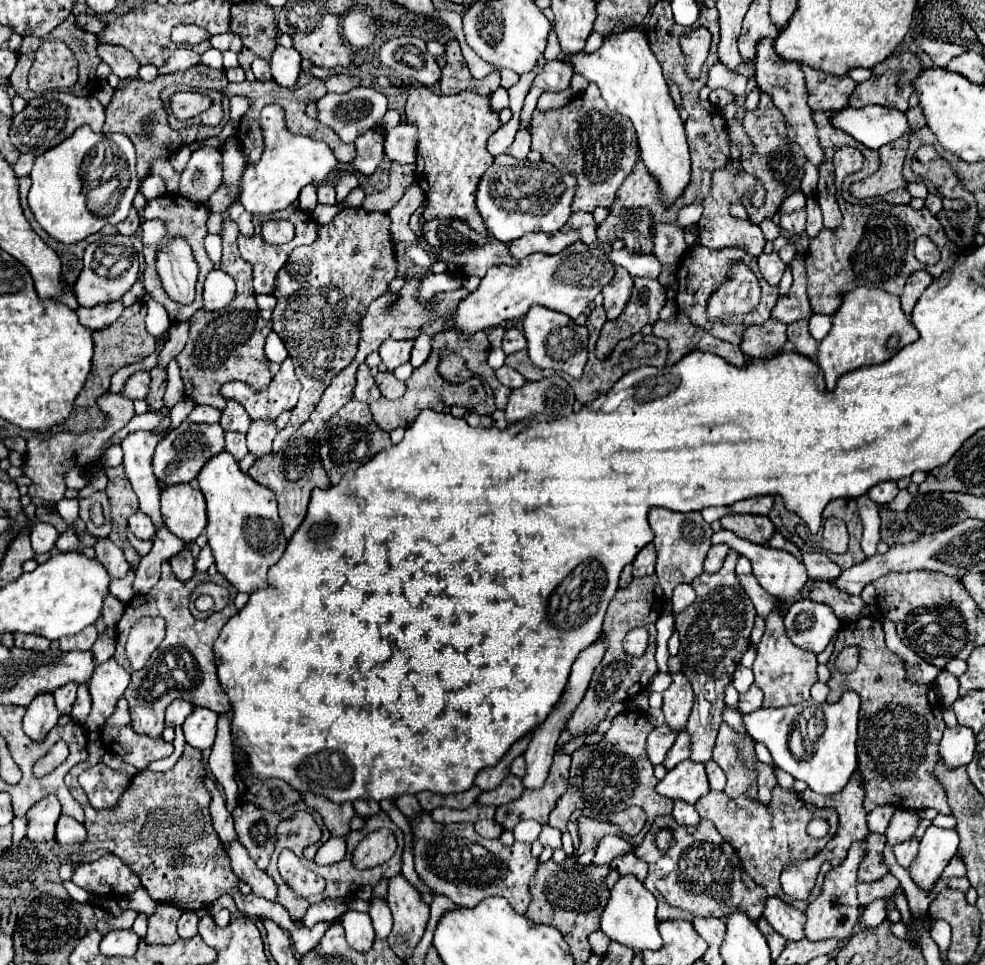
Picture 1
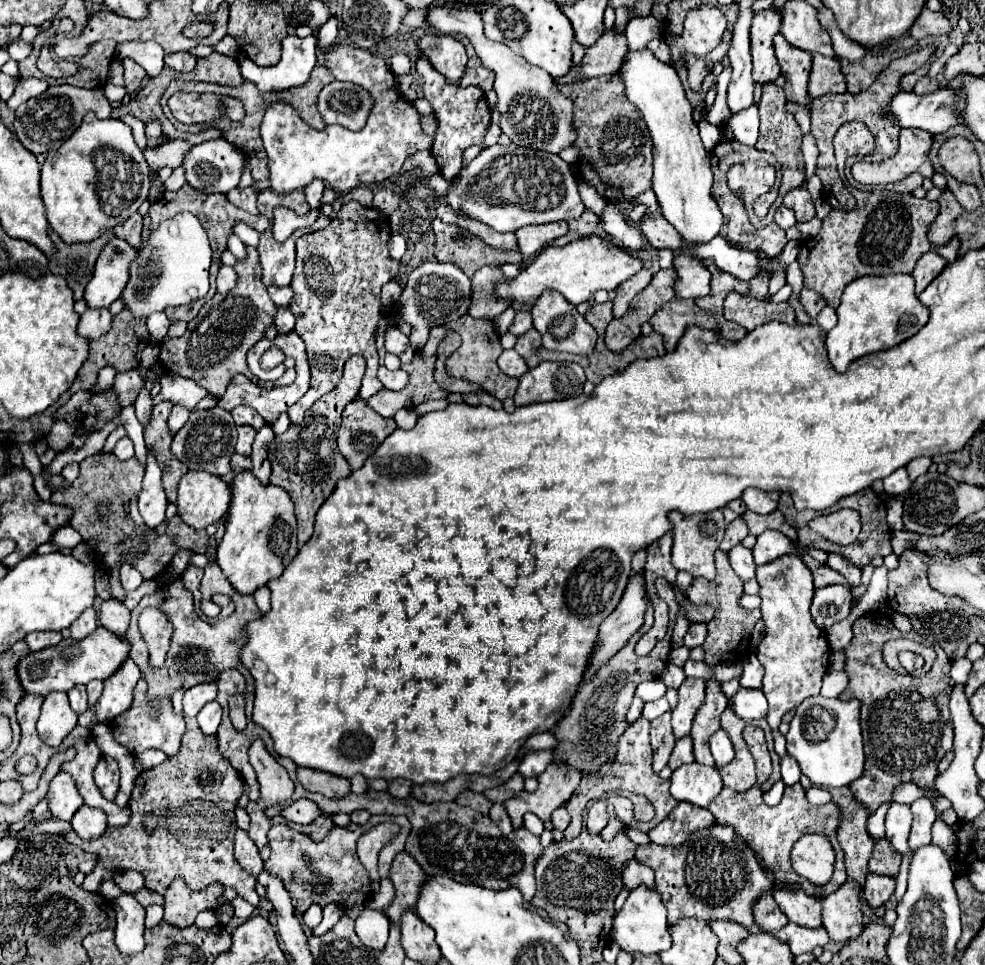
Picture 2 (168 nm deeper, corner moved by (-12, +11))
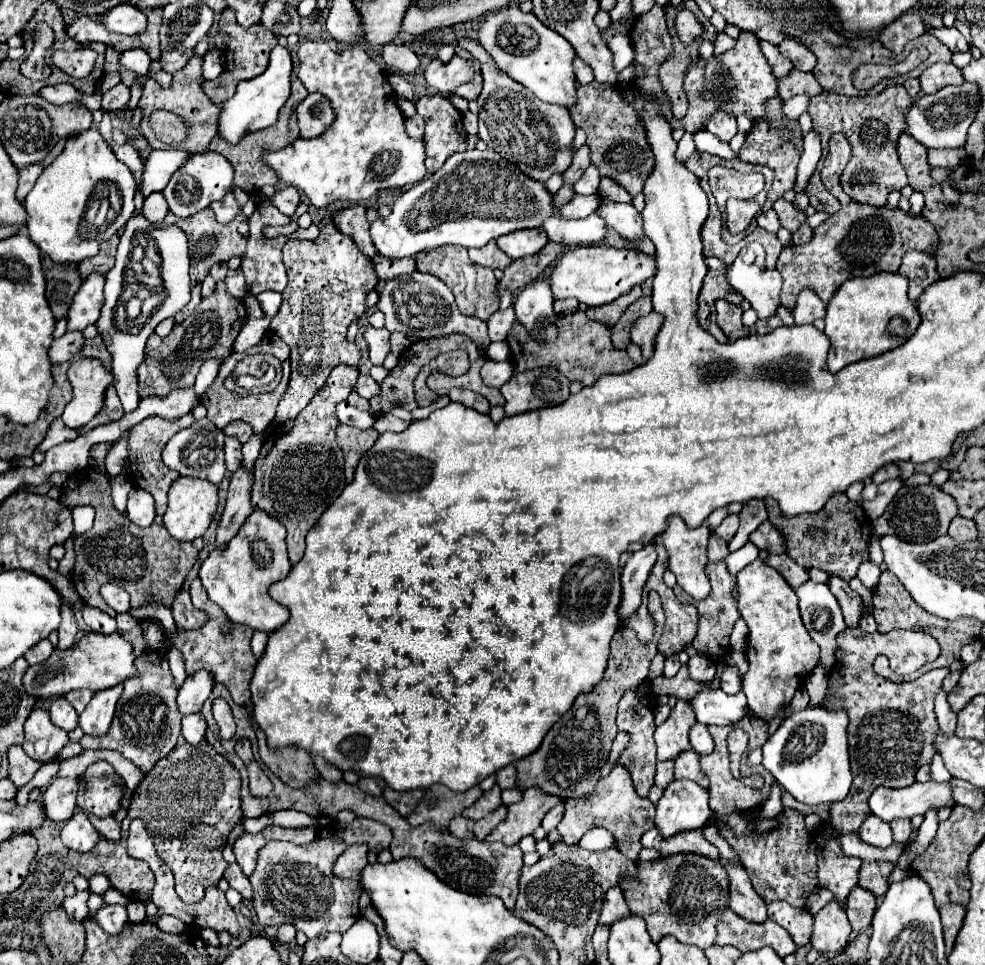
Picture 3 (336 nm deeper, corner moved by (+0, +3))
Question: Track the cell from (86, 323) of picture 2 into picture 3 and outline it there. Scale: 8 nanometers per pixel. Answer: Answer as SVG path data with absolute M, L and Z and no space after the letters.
M74 330L74 332L66 332L62 338L56 338L54 342L52 342L52 348L50 348L50 360L54 362L54 364L58 364L58 362L66 362L66 360L70 360L70 358L74 358L80 350L82 350L82 346L84 346L84 334L82 332L78 332L78 330Z

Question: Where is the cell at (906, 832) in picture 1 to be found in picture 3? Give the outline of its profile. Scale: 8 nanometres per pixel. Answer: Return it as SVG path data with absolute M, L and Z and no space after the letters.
M870 816L858 830L860 838L872 846L878 846L878 848L888 848L894 844L892 840L892 828L888 822L880 820L878 816Z

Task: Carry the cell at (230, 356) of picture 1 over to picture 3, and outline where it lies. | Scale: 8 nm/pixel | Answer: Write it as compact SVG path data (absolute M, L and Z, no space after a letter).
M218 282L216 292L212 296L208 296L208 298L202 298L202 302L198 306L198 312L192 312L182 324L176 324L174 330L166 338L160 338L156 334L152 334L148 338L146 356L144 356L144 362L138 368L138 394L140 394L140 398L166 396L166 394L170 394L172 390L178 390L178 388L192 388L200 366L208 358L218 358L220 362L224 362L232 354L232 344L234 344L238 332L242 330L242 326L246 324L246 320L248 320L248 314L246 314L244 302L240 298L234 298L226 290L224 282Z

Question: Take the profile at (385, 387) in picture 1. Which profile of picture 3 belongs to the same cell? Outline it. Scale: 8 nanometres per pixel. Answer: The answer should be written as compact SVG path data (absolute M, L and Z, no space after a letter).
M360 374L354 390L356 390L362 398L370 400L372 396L378 396L378 394L380 394L380 384L378 384L372 376L362 376L362 374Z

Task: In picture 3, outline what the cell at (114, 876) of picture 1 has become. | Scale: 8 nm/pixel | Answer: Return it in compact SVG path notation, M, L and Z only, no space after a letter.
M78 890L74 896L70 896L70 898L64 900L62 908L64 908L64 910L68 912L68 916L72 916L74 920L86 920L86 918L88 918L88 906L86 906L88 896L90 896L88 890Z

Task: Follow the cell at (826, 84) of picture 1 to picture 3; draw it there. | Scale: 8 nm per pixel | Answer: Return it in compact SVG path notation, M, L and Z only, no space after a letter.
M794 68L784 80L778 82L778 94L782 100L788 100L796 94L806 94L806 96L818 96L822 92L818 80L814 78L812 72L802 72Z

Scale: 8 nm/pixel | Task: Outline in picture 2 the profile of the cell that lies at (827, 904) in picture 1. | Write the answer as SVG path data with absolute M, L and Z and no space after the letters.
M846 882L834 894L828 894L822 900L822 918L824 928L832 942L848 942L862 934L864 922L860 912L860 896L862 888L856 882Z

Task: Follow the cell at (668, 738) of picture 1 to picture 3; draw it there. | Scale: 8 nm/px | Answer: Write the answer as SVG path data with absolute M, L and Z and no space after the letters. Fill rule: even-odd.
M642 684L638 690L626 692L626 696L618 704L618 718L616 718L618 730L626 730L630 734L630 744L624 750L624 756L620 756L620 764L628 764L628 768L632 768L632 780L634 780L636 792L644 798L648 796L648 790L654 784L654 772L656 772L656 746L652 738L656 724L654 724L654 712L652 712L654 708L650 702L654 702L654 696L648 684ZM640 694L648 694L648 696L640 696Z

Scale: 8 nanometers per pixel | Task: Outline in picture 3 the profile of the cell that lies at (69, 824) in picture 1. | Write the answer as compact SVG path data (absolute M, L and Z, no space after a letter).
M76 812L62 828L62 842L64 846L68 846L70 850L78 850L78 852L90 852L96 842L100 840L98 830L90 824L90 820L86 818L84 812Z

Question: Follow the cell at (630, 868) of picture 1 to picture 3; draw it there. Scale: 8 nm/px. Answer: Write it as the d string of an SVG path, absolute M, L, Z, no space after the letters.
M616 886L616 888L610 888L604 896L604 904L602 904L602 914L600 914L600 922L602 924L612 924L614 920L618 920L620 916L628 916L630 914L630 908L624 900L624 894L622 894L622 888Z

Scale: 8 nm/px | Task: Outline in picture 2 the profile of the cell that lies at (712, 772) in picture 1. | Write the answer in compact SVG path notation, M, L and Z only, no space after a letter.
M724 730L714 732L714 734L710 736L708 744L710 744L710 752L712 752L712 756L714 756L718 768L724 766L724 764L728 764L728 762L734 758L732 742L730 742L730 738L728 738L728 734L726 734Z

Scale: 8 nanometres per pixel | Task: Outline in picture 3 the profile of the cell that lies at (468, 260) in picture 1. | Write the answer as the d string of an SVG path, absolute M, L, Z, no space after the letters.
M448 244L448 246L432 248L428 252L420 252L416 256L416 268L418 268L418 272L434 274L440 280L444 280L446 286L454 292L456 304L458 304L462 314L486 320L494 310L498 310L498 298L492 296L492 288L496 286L496 276L492 272L492 268L472 264L472 260L468 258L468 252L466 252L464 246Z

